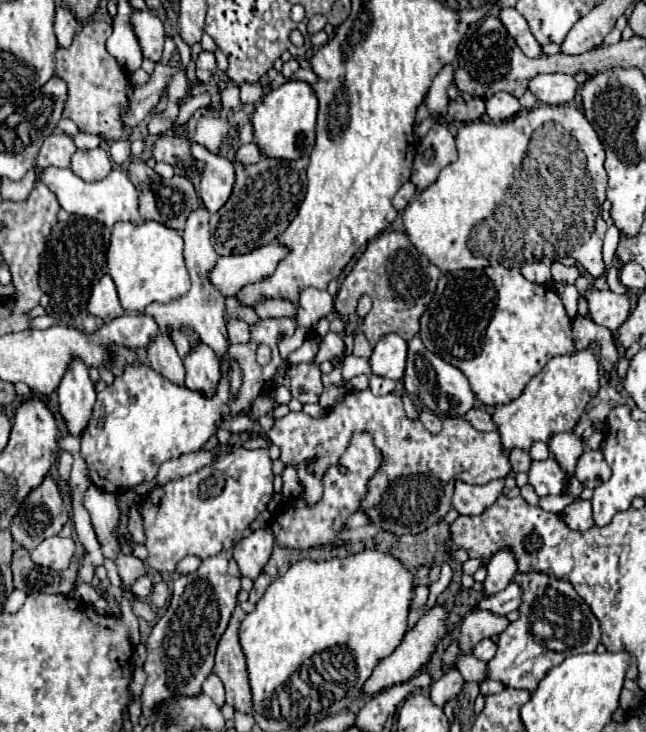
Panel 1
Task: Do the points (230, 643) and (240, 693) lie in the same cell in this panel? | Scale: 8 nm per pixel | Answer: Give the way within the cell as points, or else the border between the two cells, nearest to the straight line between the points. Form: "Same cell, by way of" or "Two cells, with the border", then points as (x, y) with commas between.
Same cell, by way of (234, 668)

